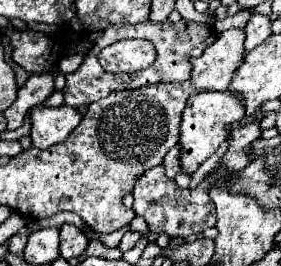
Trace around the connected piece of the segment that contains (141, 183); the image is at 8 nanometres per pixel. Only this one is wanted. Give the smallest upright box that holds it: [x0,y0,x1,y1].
[133,163,217,237]

